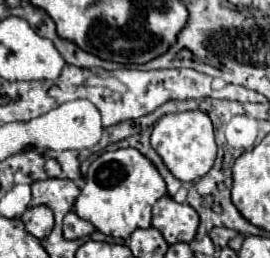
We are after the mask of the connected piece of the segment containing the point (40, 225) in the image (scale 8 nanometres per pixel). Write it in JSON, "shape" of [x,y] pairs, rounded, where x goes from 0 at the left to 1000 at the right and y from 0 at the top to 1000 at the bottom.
{"shape":[[[167,795],[100,810],[78,849],[93,864],[93,888],[137,926],[167,926],[196,888],[196,826]]]}

